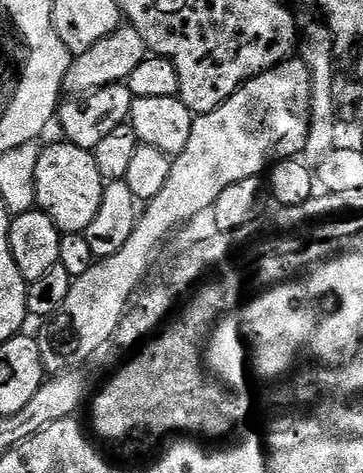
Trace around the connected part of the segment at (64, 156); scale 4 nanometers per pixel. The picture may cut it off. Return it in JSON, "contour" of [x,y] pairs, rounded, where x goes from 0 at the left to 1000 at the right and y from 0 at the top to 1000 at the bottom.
{"contour":[[[182,296],[143,309],[121,307],[102,338],[96,393],[105,442],[140,459],[146,474],[176,495],[226,495],[256,474],[267,440],[278,440],[287,381],[267,364],[262,328],[234,313],[212,313]]]}

